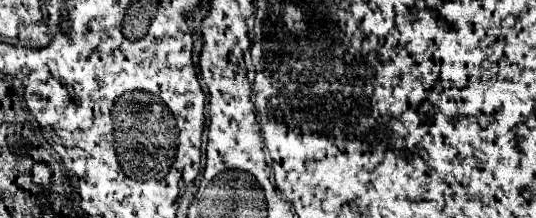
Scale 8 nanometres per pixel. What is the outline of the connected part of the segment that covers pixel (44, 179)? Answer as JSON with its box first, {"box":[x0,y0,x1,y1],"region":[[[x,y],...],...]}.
{"box":[32,162,52,188],"region":[[[38,162],[32,168],[32,180],[35,184],[46,188],[52,182],[52,173],[48,166]]]}

